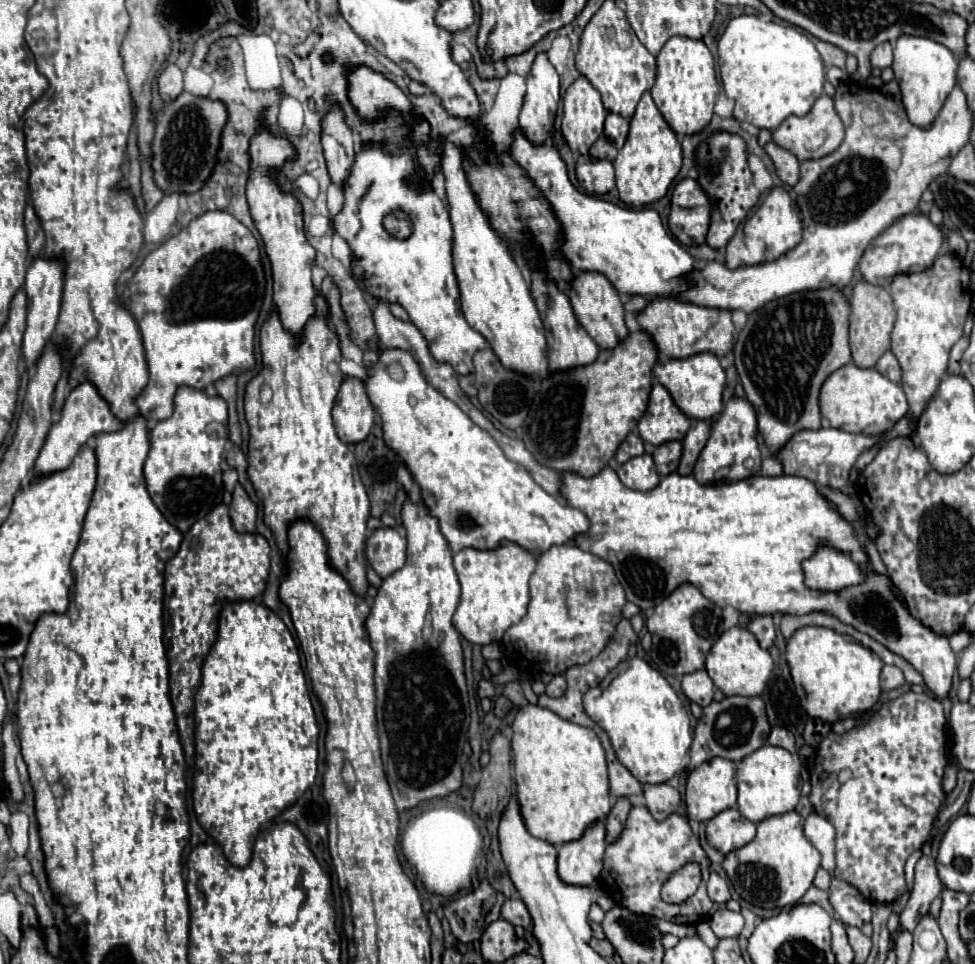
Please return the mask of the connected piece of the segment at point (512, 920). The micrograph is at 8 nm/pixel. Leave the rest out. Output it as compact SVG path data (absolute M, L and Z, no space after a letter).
M517 896L505 900L505 904L501 906L501 916L503 916L509 924L513 924L513 926L523 926L523 928L531 926L529 910L527 910L527 906L523 904L523 900L517 898Z

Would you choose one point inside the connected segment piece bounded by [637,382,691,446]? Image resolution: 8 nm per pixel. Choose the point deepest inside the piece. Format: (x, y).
(663, 421)

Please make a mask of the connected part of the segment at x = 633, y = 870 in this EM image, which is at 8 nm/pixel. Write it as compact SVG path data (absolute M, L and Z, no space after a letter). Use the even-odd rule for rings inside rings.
M631 808L625 828L619 834L619 838L613 844L607 844L605 850L605 868L601 872L601 884L605 886L603 890L619 904L629 908L631 912L637 914L651 914L675 924L693 924L699 920L705 920L713 908L713 902L707 896L705 884L709 878L709 860L697 840L697 836L691 832L689 822L685 816L679 814L671 814L667 820L657 822L647 808ZM631 848L631 850L627 850ZM689 862L697 862L701 866L701 874L703 874L703 882L697 888L697 892L693 896L687 898L687 902L683 904L667 904L661 898L661 886L663 882L667 882L667 878L677 872L679 868L683 868ZM617 874L619 874L619 882L617 882ZM621 874L625 874L629 880L621 884Z

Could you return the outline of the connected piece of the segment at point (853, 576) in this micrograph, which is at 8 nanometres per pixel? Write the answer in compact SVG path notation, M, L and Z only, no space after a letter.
M817 546L811 558L803 560L805 586L821 592L841 592L865 580L865 570L849 554L831 546Z

